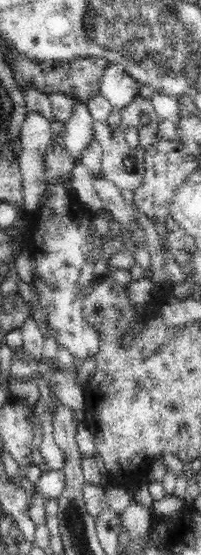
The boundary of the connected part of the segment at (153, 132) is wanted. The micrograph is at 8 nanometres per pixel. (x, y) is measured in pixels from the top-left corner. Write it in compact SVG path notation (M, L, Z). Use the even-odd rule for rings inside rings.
M98 90L87 100L86 104L92 116L94 136L103 149L102 176L114 182L121 192L123 190L136 191L142 184L145 172L144 156L146 150L149 145L153 145L161 139L157 136L161 120L157 116L152 101L138 94L129 104L115 110L114 106ZM129 127L135 127L139 131L136 148L131 148L125 141L125 130ZM127 156L134 156L137 160L137 171L134 173L127 173L125 167L123 167L123 159Z

